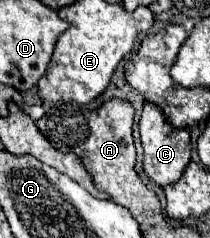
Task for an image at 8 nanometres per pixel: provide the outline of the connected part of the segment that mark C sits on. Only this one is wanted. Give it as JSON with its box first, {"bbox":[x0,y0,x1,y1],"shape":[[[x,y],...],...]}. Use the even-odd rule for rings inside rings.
{"bbox":[139,104,191,188],"shape":[[[145,104],[141,122],[139,122],[139,132],[141,132],[141,144],[143,144],[143,172],[151,182],[157,186],[165,188],[169,184],[175,184],[187,164],[191,162],[191,142],[189,142],[189,130],[175,130],[165,122],[163,112],[155,104]]]}

